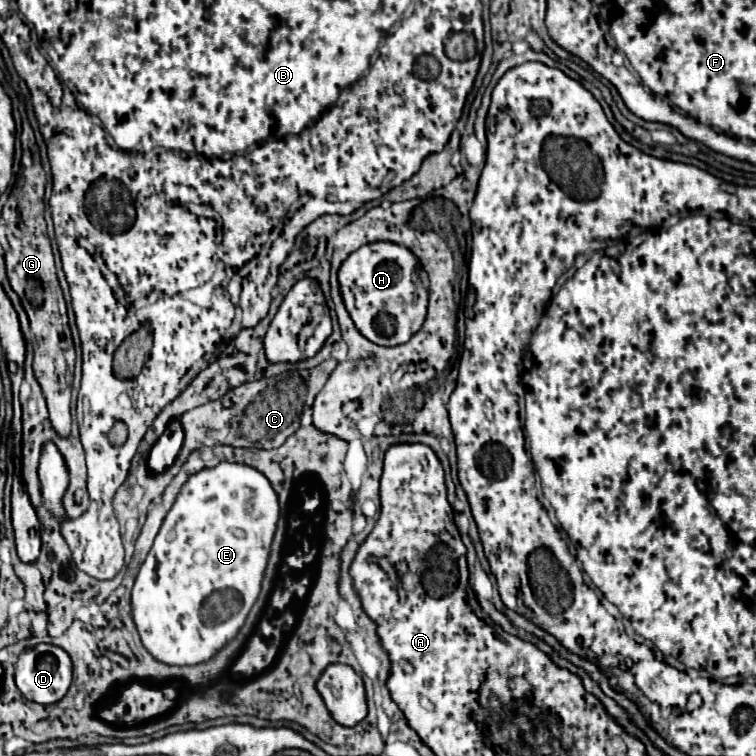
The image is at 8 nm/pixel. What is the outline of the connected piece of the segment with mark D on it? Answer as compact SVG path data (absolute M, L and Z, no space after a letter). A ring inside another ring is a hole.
M38 644L20 654L16 662L16 686L22 696L38 704L54 704L62 700L72 684L72 660L70 656L52 644Z

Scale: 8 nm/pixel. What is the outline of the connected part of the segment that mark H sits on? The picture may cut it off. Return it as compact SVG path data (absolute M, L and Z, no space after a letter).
M372 242L352 252L338 270L344 304L358 330L374 344L406 344L424 324L428 290L416 278L418 258L406 246L394 242Z

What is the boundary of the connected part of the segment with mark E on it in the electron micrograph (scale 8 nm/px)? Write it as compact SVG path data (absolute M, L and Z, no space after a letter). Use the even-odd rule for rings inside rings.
M224 460L212 468L202 468L186 480L168 510L132 588L134 624L142 644L158 662L194 666L214 658L236 638L260 594L278 514L278 494L270 480L248 464Z

